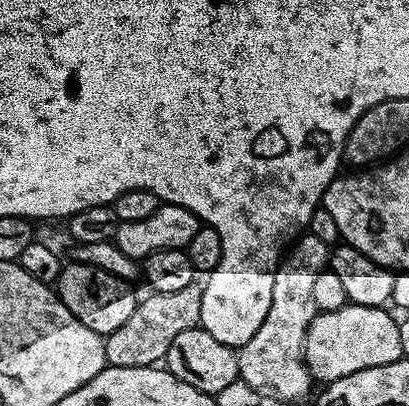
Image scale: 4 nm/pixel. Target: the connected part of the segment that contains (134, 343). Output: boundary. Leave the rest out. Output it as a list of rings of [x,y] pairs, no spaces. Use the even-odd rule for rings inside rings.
[[[197,278],[174,294],[151,292],[140,299],[135,307],[127,312],[125,322],[115,324],[111,333],[106,333],[105,354],[112,368],[150,368],[166,361],[173,338],[184,330],[200,327],[201,298],[207,285],[206,279]]]

